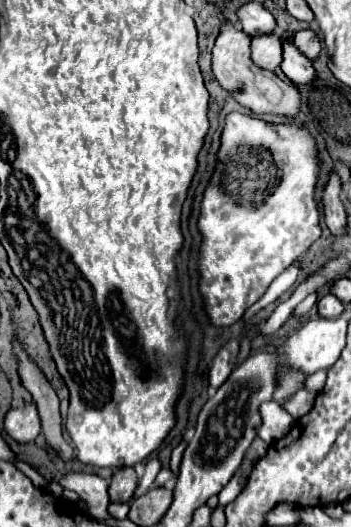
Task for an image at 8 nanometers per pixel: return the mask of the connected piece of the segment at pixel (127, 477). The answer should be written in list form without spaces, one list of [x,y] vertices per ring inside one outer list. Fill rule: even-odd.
[[[121,467],[113,473],[109,481],[109,493],[111,501],[129,501],[133,491],[137,487],[137,473],[133,467]]]

